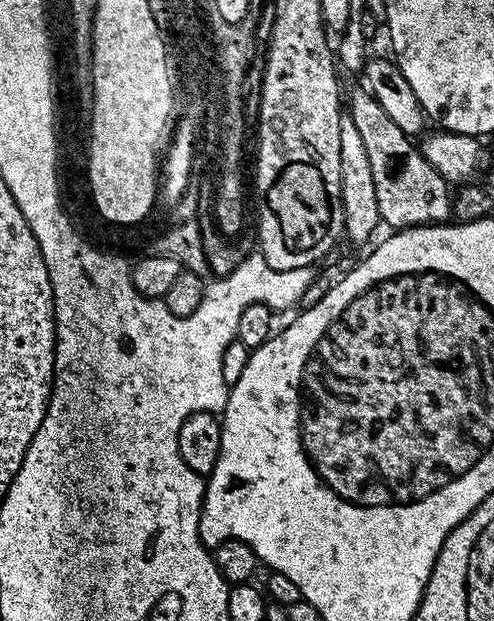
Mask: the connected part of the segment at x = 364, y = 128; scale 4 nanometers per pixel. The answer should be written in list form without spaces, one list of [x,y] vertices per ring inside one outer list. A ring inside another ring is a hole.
[[[361,90],[353,94],[350,115],[354,126],[358,126],[358,134],[362,134],[366,158],[370,158],[381,221],[393,224],[391,227],[396,230],[447,221],[454,212],[450,196],[448,200],[449,185],[428,165],[423,151],[417,145],[415,148],[415,143],[386,118],[371,92]]]

